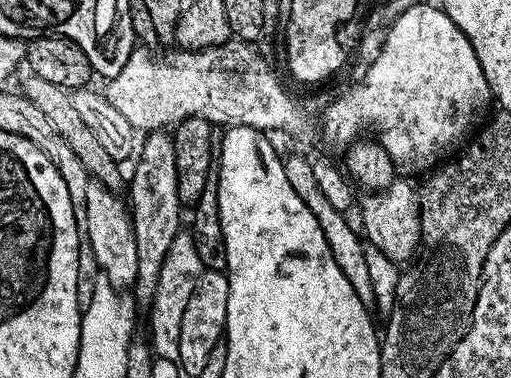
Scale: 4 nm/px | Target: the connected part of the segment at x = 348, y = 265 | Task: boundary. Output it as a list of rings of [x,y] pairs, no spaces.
[[[292,153],[283,159],[283,168],[289,185],[293,185],[293,193],[297,193],[297,197],[301,197],[301,201],[305,201],[309,213],[313,213],[313,217],[317,217],[317,225],[321,225],[321,233],[325,233],[325,241],[329,245],[341,273],[345,273],[345,277],[349,277],[349,285],[353,285],[357,297],[361,297],[363,303],[374,304],[373,286],[370,284],[368,266],[365,263],[365,243],[360,232],[358,230],[355,232],[347,224],[348,216],[344,212],[333,209],[332,203],[321,194],[321,189],[317,186],[317,177],[313,177],[310,158],[302,159],[299,153]]]

